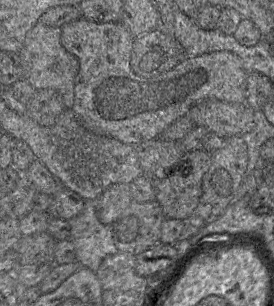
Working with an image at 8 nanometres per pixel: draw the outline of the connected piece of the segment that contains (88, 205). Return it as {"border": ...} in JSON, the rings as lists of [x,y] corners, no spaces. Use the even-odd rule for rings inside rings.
{"border":[[[85,200],[80,214],[68,220],[70,241],[75,247],[76,261],[83,268],[98,270],[108,256],[118,250],[114,244],[110,226],[102,224],[96,216],[95,200]]]}

